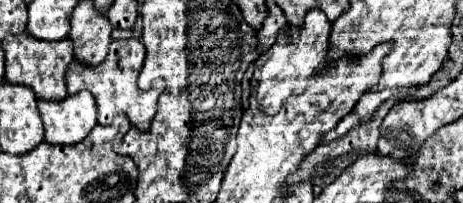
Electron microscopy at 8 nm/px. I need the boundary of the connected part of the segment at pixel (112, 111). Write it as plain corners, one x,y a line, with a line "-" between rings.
136,38
128,40
112,40
110,52
106,60
98,66
88,66
82,64
80,60
74,60
66,72
66,84
68,84
68,94
78,94
80,90
92,92
96,104
98,104
98,124
110,124
112,118
120,112
124,112
132,126
140,130
148,130
150,122
154,118
157,110
157,101
164,86
155,86
149,91
140,90
136,84
138,72
144,64
144,44

